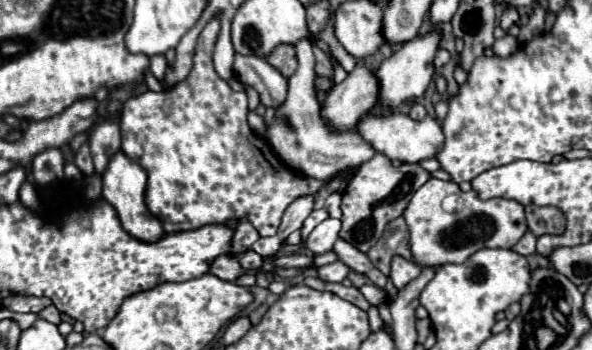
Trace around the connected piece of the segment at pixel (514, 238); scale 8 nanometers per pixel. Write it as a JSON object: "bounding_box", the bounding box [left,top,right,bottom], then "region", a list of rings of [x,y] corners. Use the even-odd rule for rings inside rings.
{"bounding_box":[403,179,527,267],"region":[[[429,179],[425,185],[421,185],[409,201],[403,217],[411,233],[411,253],[421,267],[465,263],[473,251],[483,247],[511,249],[527,233],[527,219],[521,203],[513,199],[481,201],[477,195],[473,195],[473,191],[463,193],[459,185],[441,179]],[[447,195],[457,195],[463,201],[463,207],[459,211],[445,211],[443,199]]]}

